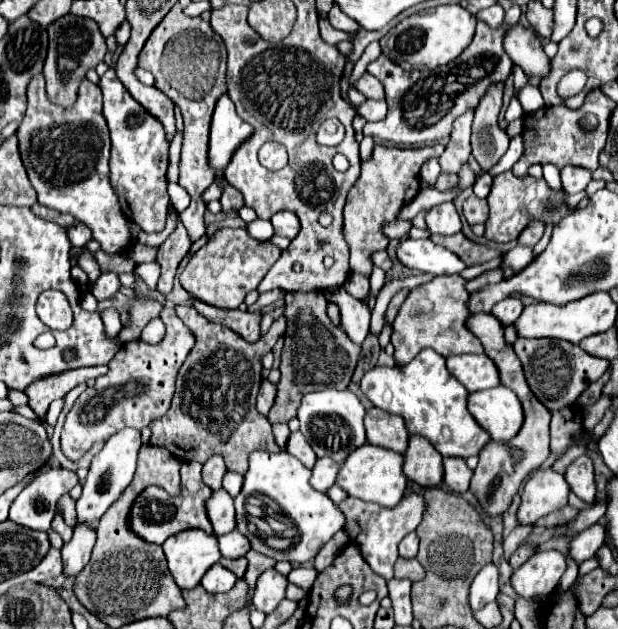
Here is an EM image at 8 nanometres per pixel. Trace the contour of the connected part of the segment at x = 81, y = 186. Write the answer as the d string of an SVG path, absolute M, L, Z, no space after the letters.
M34 76L28 86L26 118L22 120L16 134L20 140L20 156L24 168L38 194L38 204L72 214L84 222L104 252L124 252L130 246L130 232L126 226L126 216L122 214L108 180L110 136L102 116L100 88L90 80L84 80L80 84L74 108L64 110L60 106L48 104L44 76Z

